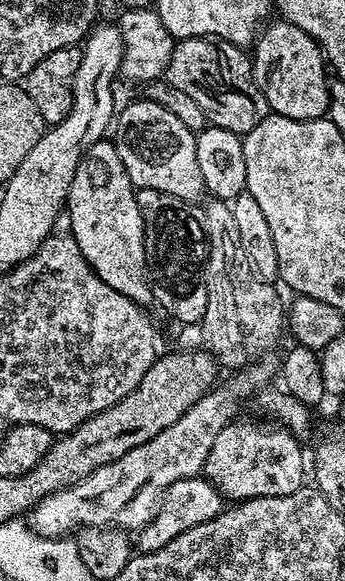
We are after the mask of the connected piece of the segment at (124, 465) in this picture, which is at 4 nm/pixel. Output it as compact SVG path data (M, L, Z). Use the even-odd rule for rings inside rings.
M264 359L247 366L248 377L240 377L229 385L221 384L205 393L198 403L194 403L194 407L190 407L190 411L186 411L186 415L182 415L182 419L178 419L178 423L170 423L166 431L142 443L142 447L126 451L122 459L106 463L106 467L98 467L98 471L74 487L66 487L39 501L30 510L31 529L41 537L67 538L83 528L139 531L149 525L168 488L182 479L197 476L203 470L206 455L210 455L210 447L214 447L214 439L218 439L222 427L237 416L236 405L232 402L236 393L248 393L251 389L259 390L269 384L267 381L274 377L274 365L270 362Z

